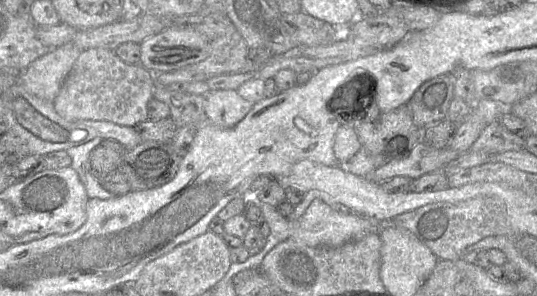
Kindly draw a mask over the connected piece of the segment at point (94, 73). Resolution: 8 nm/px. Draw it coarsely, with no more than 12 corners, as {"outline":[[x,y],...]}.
{"outline":[[80,52],[55,100],[65,120],[148,120],[154,73]]}

